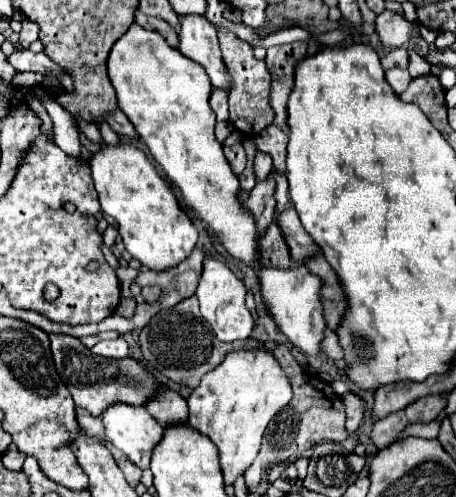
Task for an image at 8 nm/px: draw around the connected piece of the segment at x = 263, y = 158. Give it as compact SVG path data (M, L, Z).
M257 152L257 154L255 154L255 176L257 176L259 180L265 180L271 170L273 170L273 160L271 160L271 156L265 154L265 152Z

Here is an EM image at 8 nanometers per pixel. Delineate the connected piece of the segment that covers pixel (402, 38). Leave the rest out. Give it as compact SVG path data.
M383 12L377 16L377 34L385 48L399 48L413 38L413 30L417 30L415 22L409 22L403 14Z

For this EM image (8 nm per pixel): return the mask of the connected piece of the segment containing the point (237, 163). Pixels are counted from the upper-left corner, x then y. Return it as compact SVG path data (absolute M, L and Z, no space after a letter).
M241 144L235 146L225 146L225 158L229 160L231 168L235 174L241 174L245 168L245 150Z

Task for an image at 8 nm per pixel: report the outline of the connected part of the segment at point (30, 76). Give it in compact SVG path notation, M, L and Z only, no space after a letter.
M24 72L16 73L11 81L13 87L17 85L22 87L32 87L34 85L39 85L43 82L44 76L40 73Z

